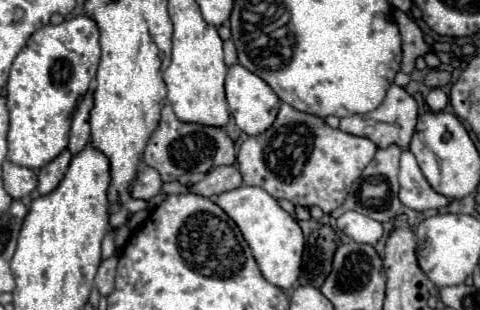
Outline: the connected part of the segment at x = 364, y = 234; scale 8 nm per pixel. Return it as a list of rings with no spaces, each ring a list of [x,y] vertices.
[[[345,212],[337,220],[337,228],[359,244],[377,244],[383,236],[383,226],[369,216],[361,216],[359,212]]]

